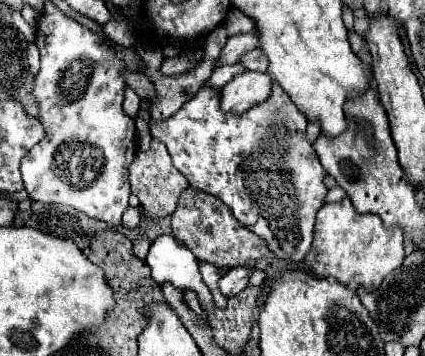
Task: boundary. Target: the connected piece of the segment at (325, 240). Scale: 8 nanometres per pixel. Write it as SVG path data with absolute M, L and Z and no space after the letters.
M346 196L342 202L324 204L318 210L313 242L304 262L316 276L332 276L342 284L354 280L372 292L382 284L386 274L402 266L404 256L402 228L386 228L382 218L376 214L358 214Z

